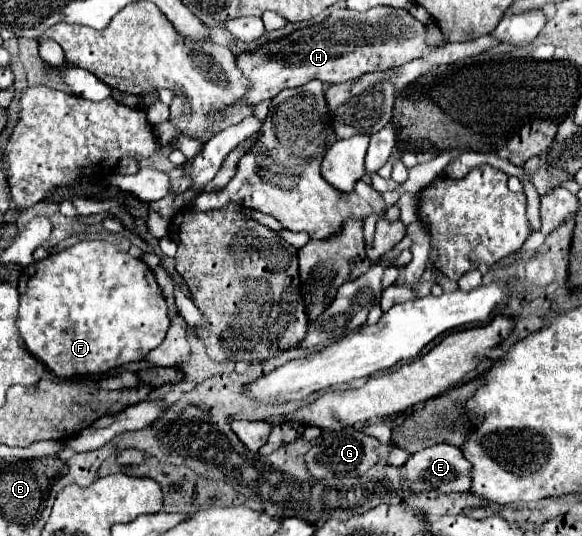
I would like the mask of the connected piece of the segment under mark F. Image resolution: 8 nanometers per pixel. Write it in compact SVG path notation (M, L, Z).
M81 241L73 247L67 247L59 253L53 253L41 261L35 261L33 265L27 265L23 271L21 271L21 277L19 277L19 319L17 319L17 329L19 329L19 335L21 339L25 341L29 353L33 357L37 357L39 361L43 361L57 377L61 379L67 379L67 377L73 377L77 373L85 375L85 373L105 373L109 369L115 369L115 367L121 367L125 363L135 363L135 361L145 361L145 357L149 355L149 351L153 351L155 347L159 347L167 335L167 329L169 329L169 317L167 317L167 305L165 305L165 299L163 299L163 293L153 277L153 271L141 261L141 259L135 259L131 257L129 253L121 253L113 243L109 241Z

